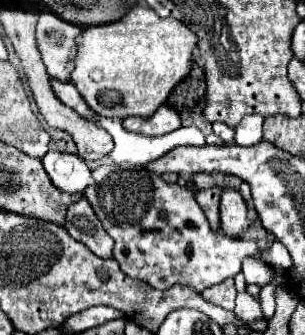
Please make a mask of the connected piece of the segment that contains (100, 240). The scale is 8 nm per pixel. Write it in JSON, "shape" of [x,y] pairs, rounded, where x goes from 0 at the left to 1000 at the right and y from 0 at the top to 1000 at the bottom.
{"shape":[[[266,594],[226,618],[213,684],[272,731],[285,731],[318,767],[370,767],[370,713],[338,684],[325,648],[285,594]]]}

